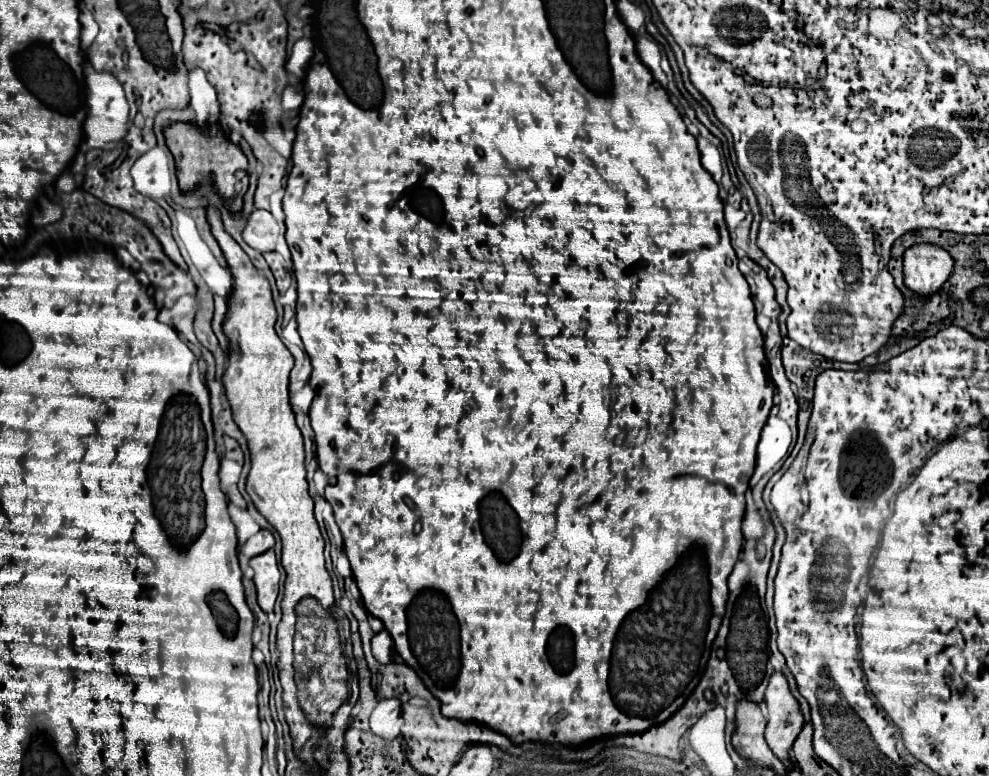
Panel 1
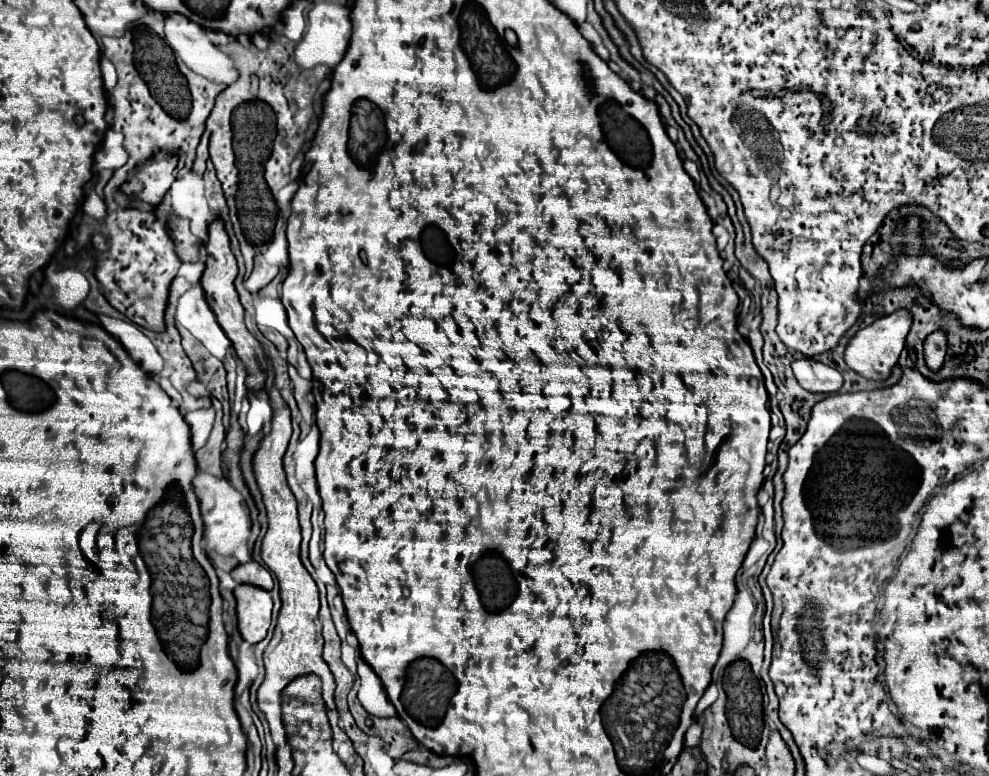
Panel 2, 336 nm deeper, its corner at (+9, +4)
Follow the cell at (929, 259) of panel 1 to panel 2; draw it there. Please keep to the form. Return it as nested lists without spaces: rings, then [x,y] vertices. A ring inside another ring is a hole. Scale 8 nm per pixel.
[[[898,310],[886,318],[880,318],[876,320],[874,324],[862,328],[846,346],[844,350],[844,360],[846,360],[846,366],[850,370],[854,370],[856,374],[868,378],[868,380],[886,380],[894,368],[894,364],[898,362],[898,356],[904,348],[904,340],[906,340],[906,334],[910,330],[910,324],[912,324],[912,318],[906,310]]]

